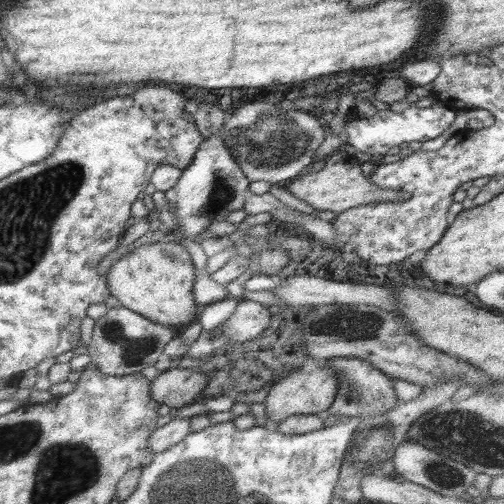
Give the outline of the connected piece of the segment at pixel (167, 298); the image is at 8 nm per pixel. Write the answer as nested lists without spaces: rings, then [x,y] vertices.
[[[162,240],[133,249],[110,266],[104,275],[110,295],[116,298],[121,306],[147,320],[168,324],[169,327],[177,327],[181,331],[197,320],[200,309],[192,293],[194,266],[185,247],[174,240],[167,243]]]

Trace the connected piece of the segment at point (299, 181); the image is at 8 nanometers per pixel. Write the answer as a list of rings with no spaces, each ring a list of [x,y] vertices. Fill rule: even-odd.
[[[339,146],[332,155],[324,159],[322,169],[314,173],[302,173],[287,186],[287,191],[295,198],[307,203],[317,211],[341,213],[353,206],[369,204],[369,202],[387,202],[387,200],[407,200],[407,193],[397,193],[381,189],[365,177],[359,168],[360,163],[353,156],[353,150],[345,150]]]

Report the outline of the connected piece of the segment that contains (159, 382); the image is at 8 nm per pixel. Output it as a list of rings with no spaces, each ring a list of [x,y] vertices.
[[[168,368],[150,381],[150,397],[170,408],[178,409],[199,399],[208,376],[197,369]]]

